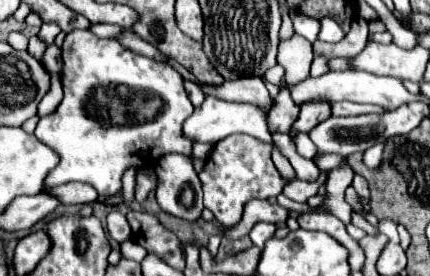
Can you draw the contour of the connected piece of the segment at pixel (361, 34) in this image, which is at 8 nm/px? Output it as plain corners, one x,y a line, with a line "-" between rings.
357,17
351,31
345,35
343,41
339,43
321,43
321,41
315,41
313,43
313,53
319,57
353,57
357,53
361,53
367,45
367,21

